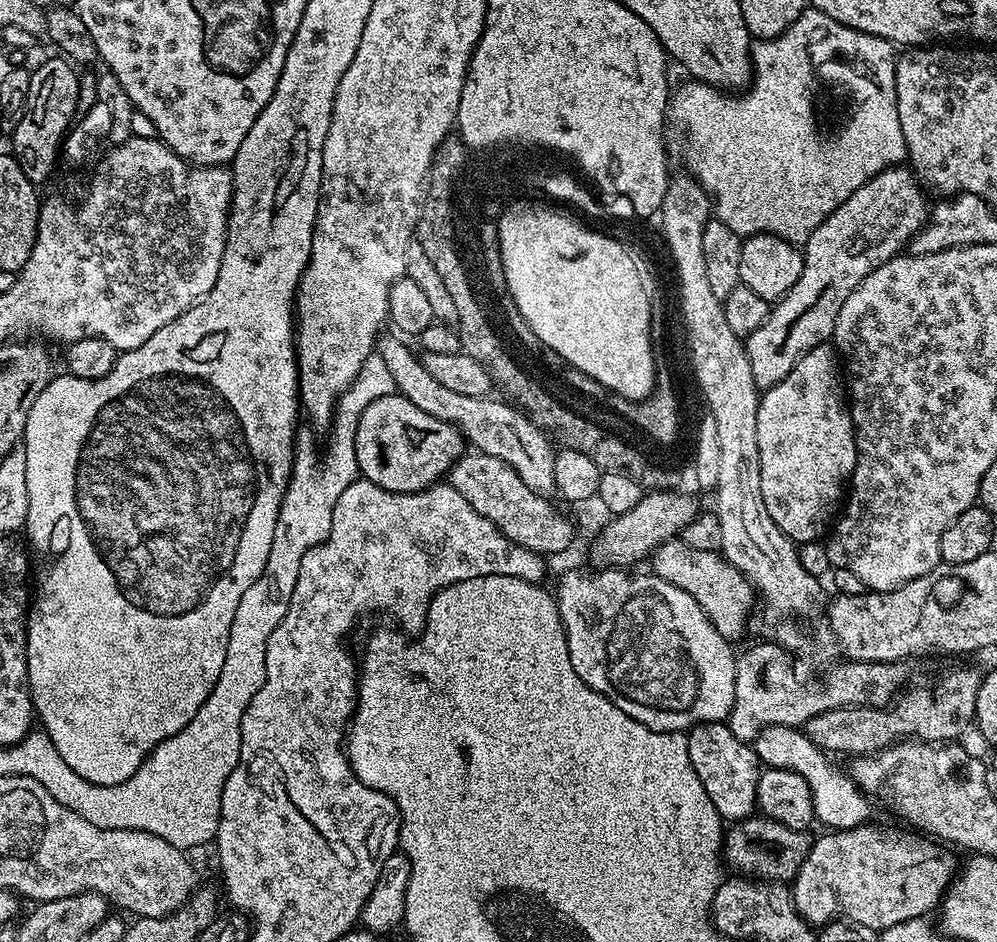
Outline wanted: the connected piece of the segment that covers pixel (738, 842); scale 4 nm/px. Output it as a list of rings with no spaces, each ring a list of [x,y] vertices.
[[[753,814],[745,820],[737,820],[724,833],[724,843],[722,845],[722,860],[725,865],[733,868],[733,873],[743,874],[748,878],[759,878],[764,882],[791,882],[796,878],[796,872],[806,862],[806,854],[810,854],[813,837],[807,831],[795,832],[782,822],[774,822],[769,816],[763,814]]]

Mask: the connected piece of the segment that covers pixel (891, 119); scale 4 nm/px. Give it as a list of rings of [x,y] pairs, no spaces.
[[[808,6],[780,36],[775,36],[773,40],[753,43],[754,79],[747,90],[739,94],[729,94],[727,91],[699,82],[687,82],[688,84],[682,85],[677,92],[675,89],[668,101],[666,116],[671,123],[673,120],[688,135],[684,140],[684,160],[692,167],[691,175],[708,193],[714,205],[715,219],[730,226],[730,230],[734,230],[734,234],[741,238],[755,236],[758,232],[770,232],[773,236],[779,236],[781,240],[803,242],[834,209],[842,206],[842,202],[846,202],[846,198],[854,194],[854,190],[858,190],[858,186],[862,186],[867,180],[873,180],[885,168],[899,165],[905,159],[906,153],[902,138],[902,122],[898,122],[896,105],[897,59],[898,52],[891,40],[878,38],[862,30],[854,30],[842,22],[834,22],[834,18]]]

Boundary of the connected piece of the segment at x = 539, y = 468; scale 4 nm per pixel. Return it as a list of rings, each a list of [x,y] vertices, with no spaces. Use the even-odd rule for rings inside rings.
[[[381,335],[378,351],[382,362],[386,362],[386,370],[390,370],[390,378],[394,378],[394,386],[399,395],[405,396],[418,410],[426,410],[426,414],[434,414],[434,418],[442,418],[442,422],[450,422],[459,428],[465,441],[475,451],[485,452],[487,456],[498,458],[515,470],[518,478],[530,486],[530,490],[541,494],[556,492],[554,480],[554,462],[556,452],[549,437],[540,431],[537,424],[532,423],[519,408],[503,399],[492,400],[488,396],[471,396],[457,394],[447,386],[442,386],[438,378],[426,370],[423,359],[415,356],[399,335]]]

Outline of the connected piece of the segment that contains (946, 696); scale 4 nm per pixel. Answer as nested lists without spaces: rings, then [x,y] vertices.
[[[952,668],[937,684],[928,684],[913,692],[905,691],[887,707],[826,710],[810,717],[802,725],[802,730],[810,742],[823,748],[825,753],[845,752],[848,758],[881,752],[889,744],[905,738],[925,742],[956,742],[961,739],[964,727],[973,723],[981,679],[981,669]]]

